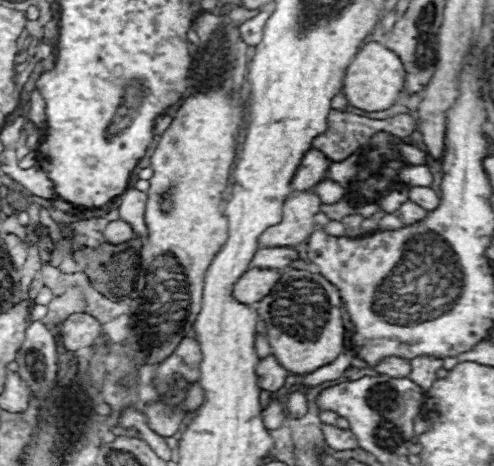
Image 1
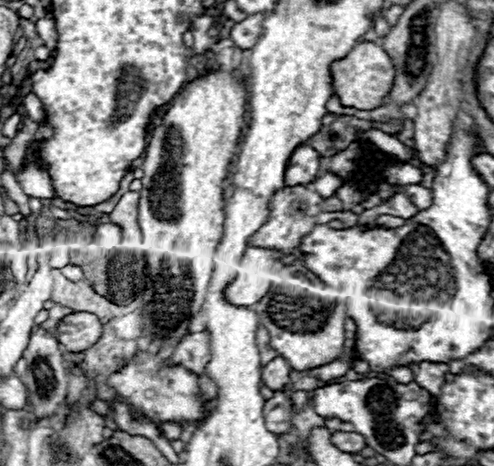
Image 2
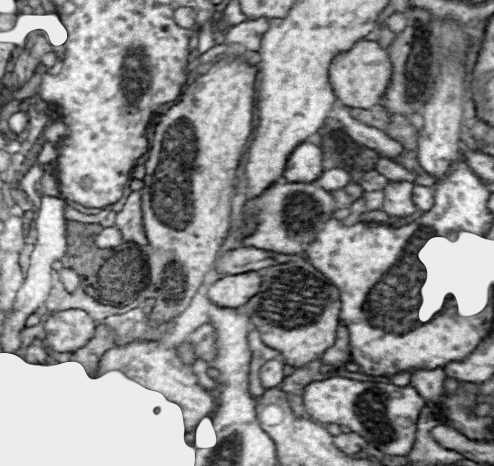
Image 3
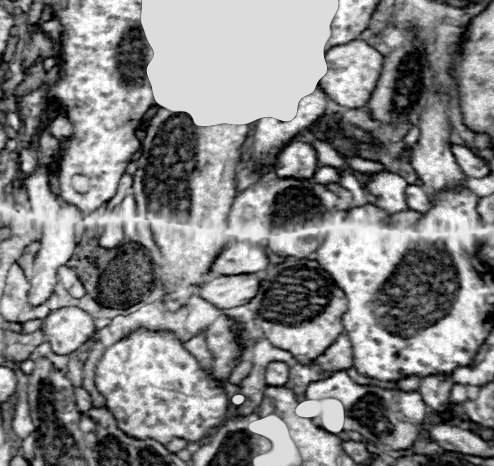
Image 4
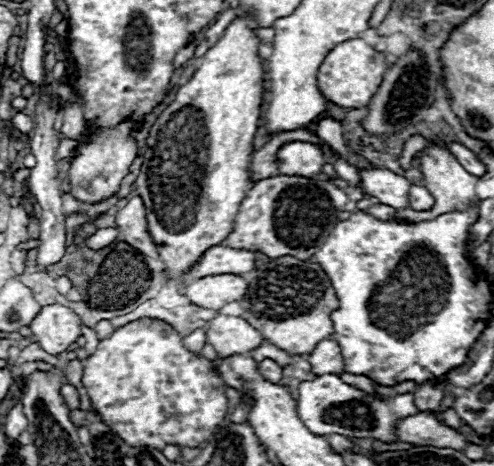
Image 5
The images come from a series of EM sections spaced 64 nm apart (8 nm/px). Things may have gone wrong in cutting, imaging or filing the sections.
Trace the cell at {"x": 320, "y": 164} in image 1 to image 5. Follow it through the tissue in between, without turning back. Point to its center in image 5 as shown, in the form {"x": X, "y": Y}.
{"x": 307, "y": 160}

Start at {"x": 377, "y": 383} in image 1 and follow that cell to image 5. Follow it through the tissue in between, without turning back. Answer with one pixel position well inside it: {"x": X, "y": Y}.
{"x": 328, "y": 406}

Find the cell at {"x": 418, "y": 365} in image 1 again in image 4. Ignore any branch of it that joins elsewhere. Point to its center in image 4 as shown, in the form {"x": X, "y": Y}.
{"x": 434, "y": 389}

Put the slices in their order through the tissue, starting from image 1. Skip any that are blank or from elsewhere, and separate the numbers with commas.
1, 2, 3, 4, 5

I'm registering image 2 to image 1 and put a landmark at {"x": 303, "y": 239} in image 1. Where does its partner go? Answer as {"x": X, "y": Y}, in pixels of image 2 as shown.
{"x": 299, "y": 238}

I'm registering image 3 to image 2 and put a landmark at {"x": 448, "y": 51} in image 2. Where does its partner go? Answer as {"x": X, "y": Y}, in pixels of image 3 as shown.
{"x": 452, "y": 52}

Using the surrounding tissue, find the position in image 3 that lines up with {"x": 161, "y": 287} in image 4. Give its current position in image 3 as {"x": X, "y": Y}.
{"x": 156, "y": 287}

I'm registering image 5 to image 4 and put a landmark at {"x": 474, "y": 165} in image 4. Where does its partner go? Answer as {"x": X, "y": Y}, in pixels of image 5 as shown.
{"x": 479, "y": 165}

